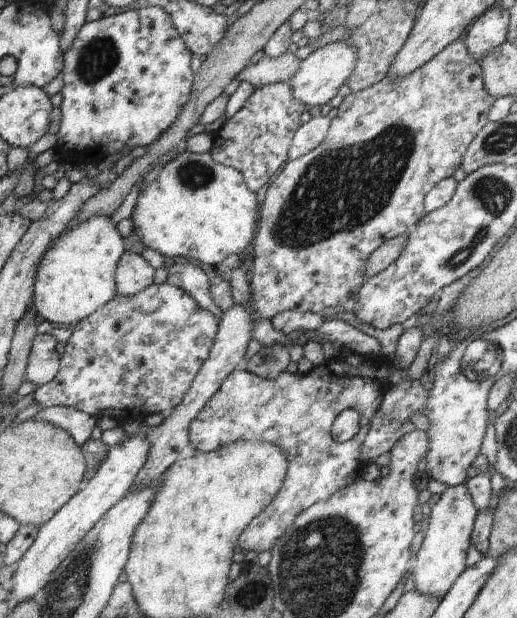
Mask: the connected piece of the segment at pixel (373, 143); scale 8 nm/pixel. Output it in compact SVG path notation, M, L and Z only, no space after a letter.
M455 40L454 43L447 46L440 54L437 54L430 62L427 62L417 71L405 77L393 77L388 75L384 80L370 88L361 90L360 92L351 92L343 98L341 105L338 107L338 114L332 119L330 130L326 135L326 140L296 160L289 160L285 166L271 180L270 186L267 188L265 199L259 210L259 223L253 240L251 249L253 259L253 267L248 273L249 283L251 284L251 299L250 304L236 303L229 311L224 313L223 319L219 322L219 334L216 337L211 355L196 376L195 382L188 391L183 403L175 408L175 411L167 418L161 418L156 425L146 426L146 421L132 421L121 425L122 430L130 436L136 433L146 433L151 442L151 454L142 471L136 477L135 483L131 486L130 492L134 493L137 490L152 487L155 481L160 480L161 476L180 458L182 450L190 444L189 428L192 421L203 411L207 406L208 401L220 390L224 380L238 369L238 364L244 360L246 352L248 352L248 344L252 342L253 333L255 332L255 323L259 319L272 320L277 314L284 311L300 311L301 313L318 313L322 314L325 308L333 308L342 311L349 310L354 312L359 302L359 292L364 283L367 282L367 260L375 254L376 251L384 244L384 241L393 239L394 237L407 234L412 224L420 222L426 208L424 208L424 198L441 180L454 176L454 172L461 168L464 155L471 147L472 142L476 138L479 130L488 121L488 112L494 106L495 97L485 91L483 80L481 79L481 68L476 60L475 54L471 52L465 41Z

